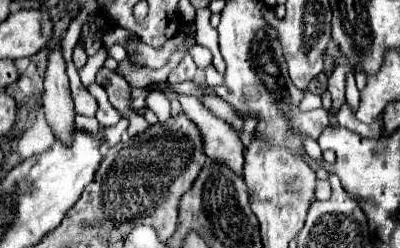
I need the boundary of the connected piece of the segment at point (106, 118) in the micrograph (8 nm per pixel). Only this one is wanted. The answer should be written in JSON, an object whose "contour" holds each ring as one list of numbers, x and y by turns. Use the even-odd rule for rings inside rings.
{"contour":[[92,83,92,85,88,87,88,91,90,91,90,93,96,97,96,101,98,101,98,111,96,111,98,123,100,123,102,127,116,125,116,123,120,121,120,115,118,115,118,111,110,105,106,91,104,91,98,83]]}

